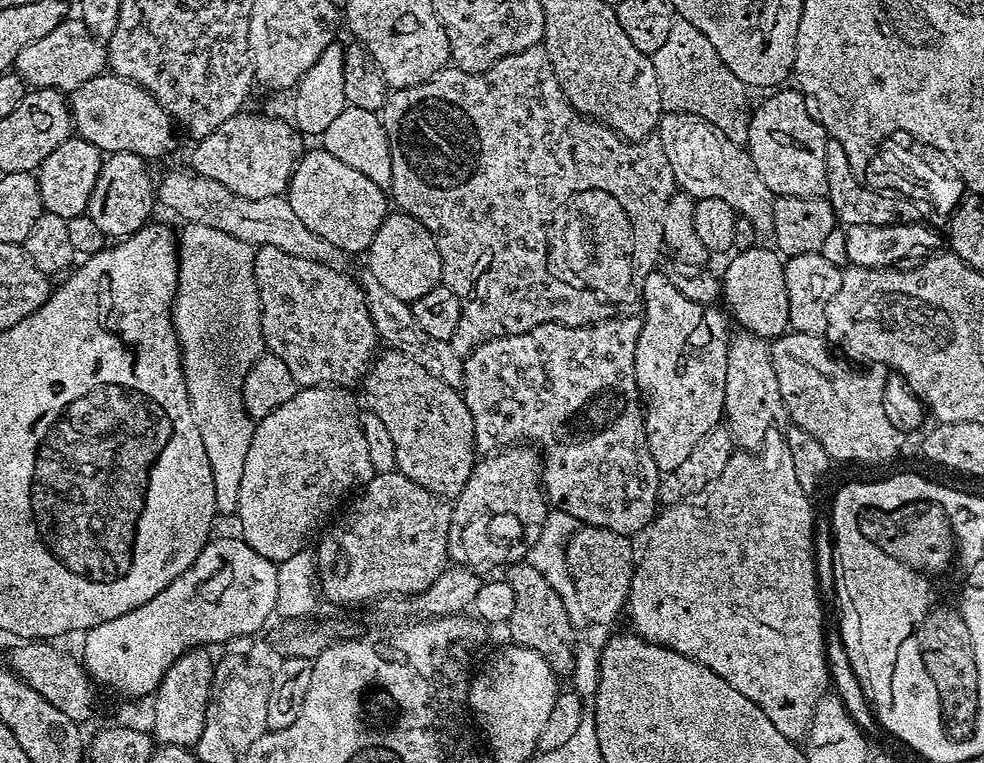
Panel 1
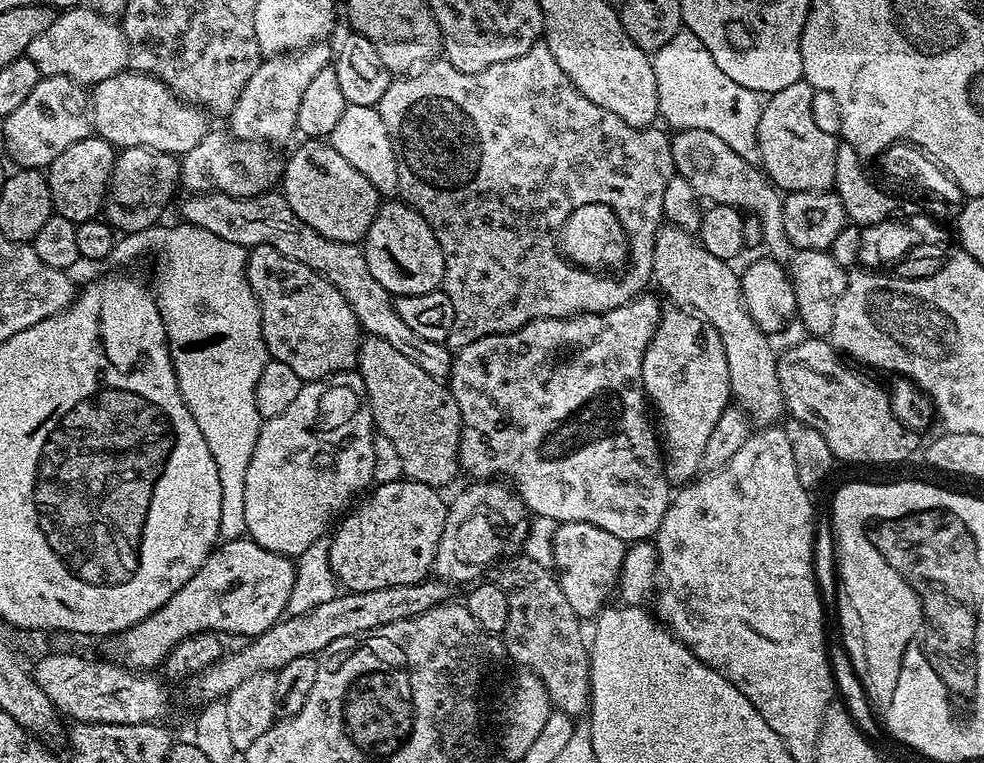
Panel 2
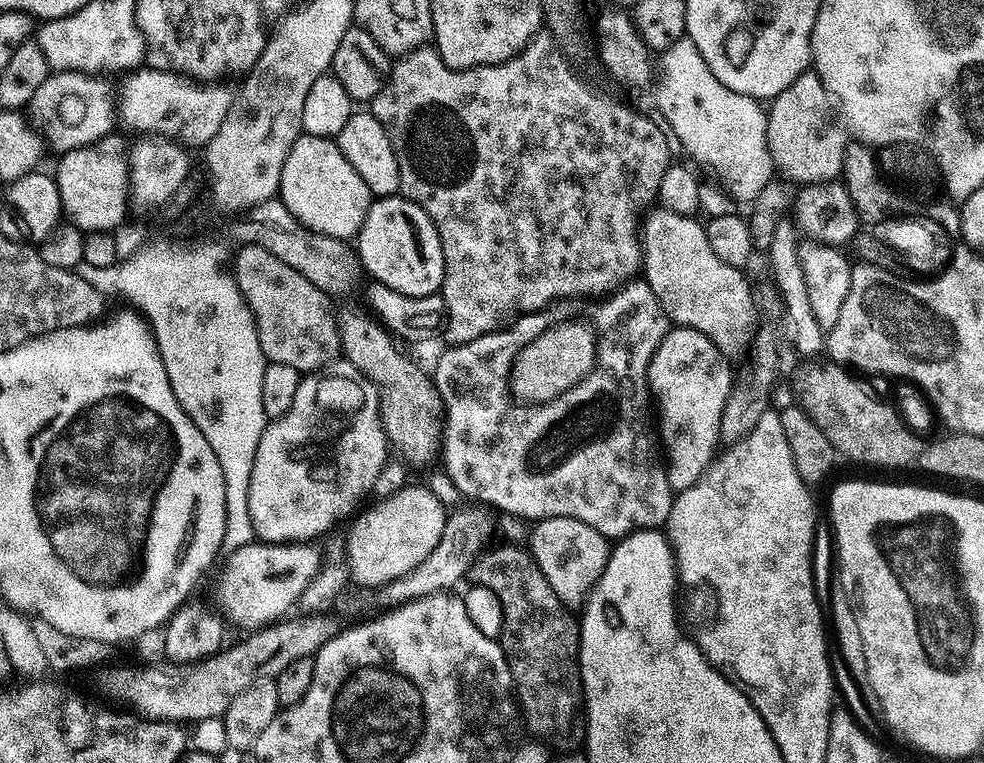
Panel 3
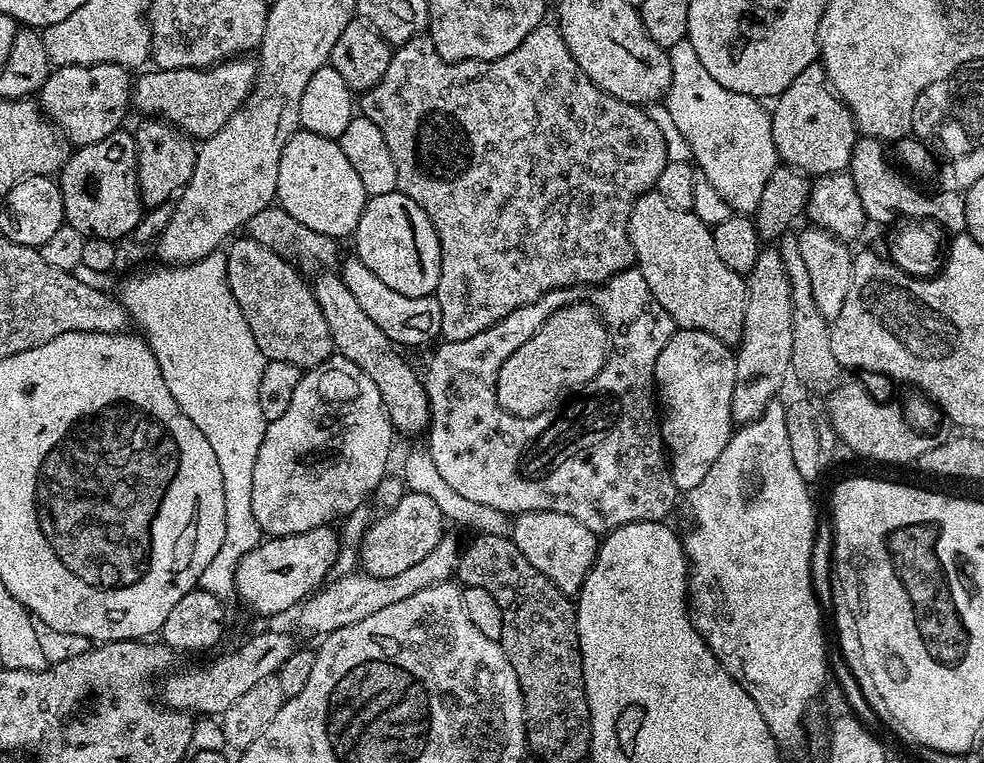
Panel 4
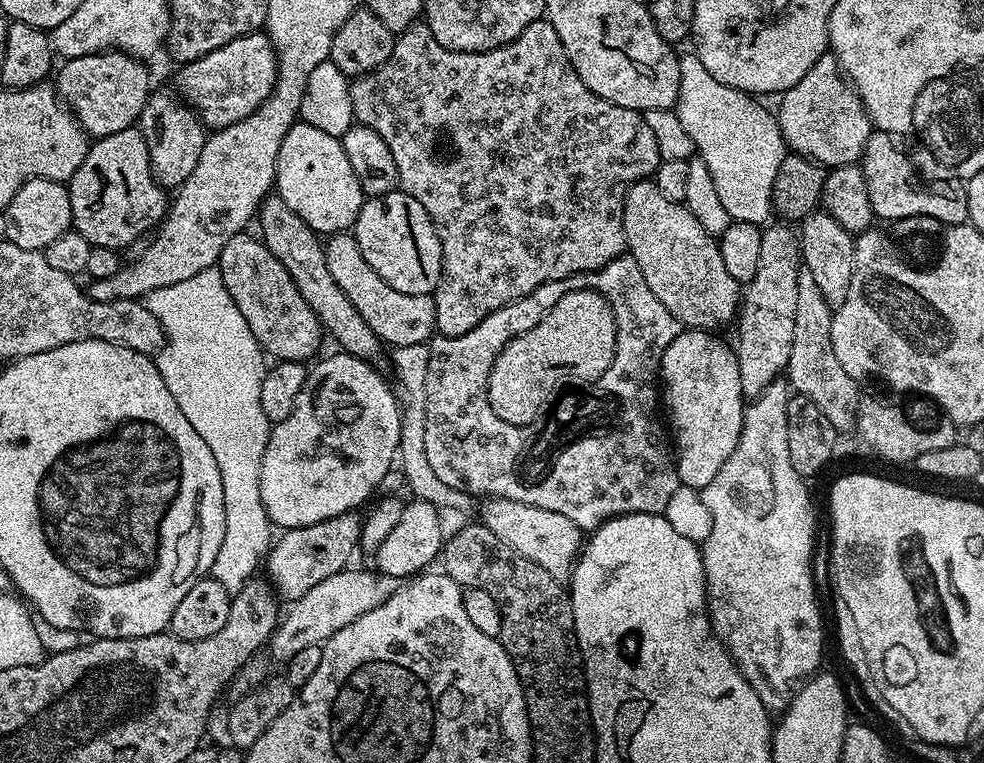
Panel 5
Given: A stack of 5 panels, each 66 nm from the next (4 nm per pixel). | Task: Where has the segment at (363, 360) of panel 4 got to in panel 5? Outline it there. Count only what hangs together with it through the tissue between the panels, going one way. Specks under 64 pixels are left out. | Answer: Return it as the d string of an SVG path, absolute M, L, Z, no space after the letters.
M269 194L260 203L258 224L259 220L259 235L264 245L270 250L270 254L274 254L274 258L278 258L278 262L282 262L282 266L286 266L294 286L298 286L298 294L306 298L306 302L320 320L321 329L326 330L327 335L329 332L344 347L341 349L347 355L369 362L375 361L375 356L379 354L380 348L382 349L382 342L376 337L374 330L366 326L362 314L354 310L350 298L342 294L338 282L334 282L334 277L330 275L330 266L326 266L325 245L318 233L306 226L306 222L302 222L302 218L298 218L298 214L294 214L294 210L290 210L290 206L286 206L286 202L282 202L278 194Z

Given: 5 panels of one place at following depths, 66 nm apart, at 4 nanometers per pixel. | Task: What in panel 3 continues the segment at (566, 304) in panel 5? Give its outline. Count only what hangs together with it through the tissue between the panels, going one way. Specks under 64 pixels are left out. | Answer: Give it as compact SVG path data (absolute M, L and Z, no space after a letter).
M558 322L525 346L512 364L511 391L523 401L543 403L575 386L596 364L596 333L584 324Z

